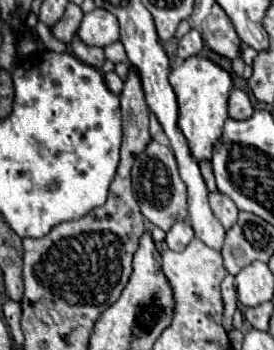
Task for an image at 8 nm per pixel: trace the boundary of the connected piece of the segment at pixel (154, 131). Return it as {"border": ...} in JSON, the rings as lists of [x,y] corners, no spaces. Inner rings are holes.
{"border":[[[151,113],[151,137],[153,137],[157,143],[163,143],[163,145],[171,147],[171,145],[169,145],[169,139],[167,139],[163,127],[161,127],[161,123],[157,121],[157,117],[155,117],[153,113]]]}

